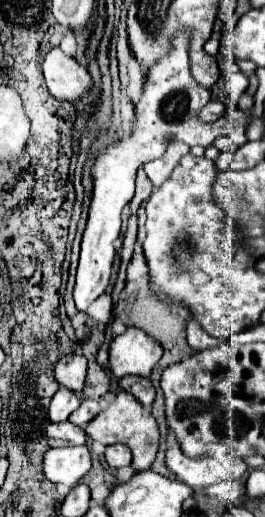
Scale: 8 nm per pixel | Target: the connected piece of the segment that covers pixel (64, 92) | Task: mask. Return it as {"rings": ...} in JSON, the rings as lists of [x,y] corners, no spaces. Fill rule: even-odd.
{"rings":[[[59,47],[51,49],[43,61],[43,75],[49,93],[57,101],[81,101],[91,91],[91,75],[73,59],[67,57]]]}

